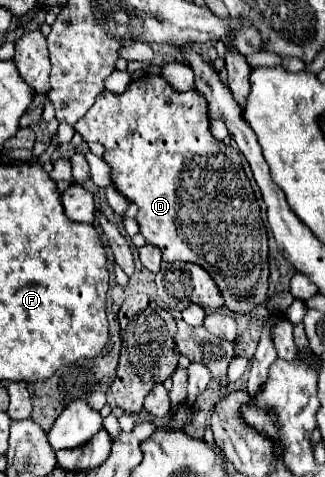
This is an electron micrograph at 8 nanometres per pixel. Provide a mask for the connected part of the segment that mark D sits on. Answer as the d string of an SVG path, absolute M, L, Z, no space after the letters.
M144 75L136 81L132 81L128 85L128 89L120 95L116 93L110 93L110 91L102 91L98 97L96 97L96 103L90 107L90 111L84 115L84 119L80 119L80 123L76 123L76 131L84 137L86 143L102 143L104 145L104 161L108 163L110 167L110 179L114 183L114 187L128 199L132 201L136 207L138 207L138 213L136 213L136 221L140 225L140 233L144 235L146 243L152 243L152 245L158 245L160 251L162 251L162 261L190 261L190 263L196 263L200 267L204 267L210 277L214 279L214 283L218 285L224 301L226 301L226 307L230 311L236 311L236 313L250 313L254 311L258 305L262 305L266 299L268 299L268 235L266 235L266 227L264 227L264 221L260 217L260 205L256 203L256 195L254 195L254 189L244 173L244 167L242 167L242 155L232 149L230 145L224 145L222 141L214 139L212 133L210 133L210 117L208 117L208 103L206 99L198 93L198 91L176 91L168 85L168 81L160 75Z

